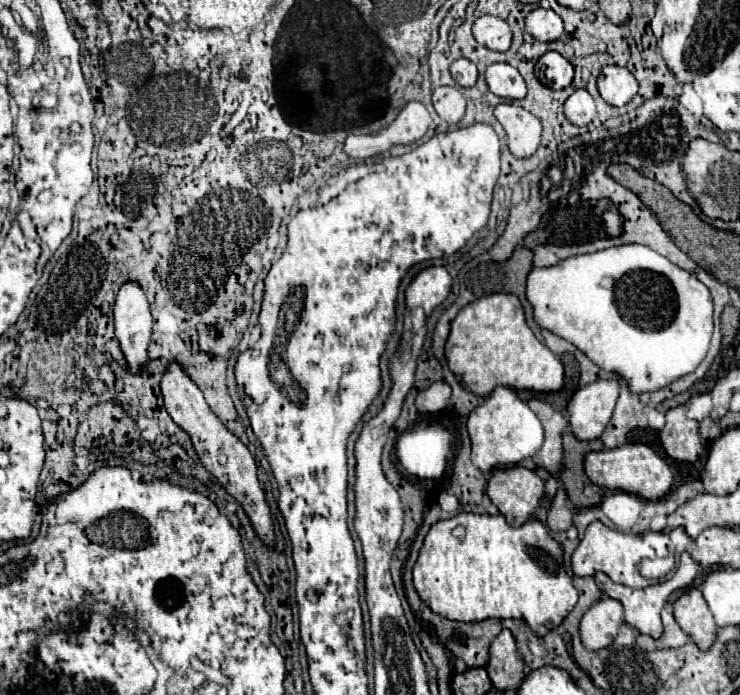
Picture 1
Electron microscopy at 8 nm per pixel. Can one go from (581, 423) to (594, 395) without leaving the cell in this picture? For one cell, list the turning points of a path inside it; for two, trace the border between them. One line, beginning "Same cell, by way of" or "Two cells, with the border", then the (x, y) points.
Same cell, by way of (588, 409)

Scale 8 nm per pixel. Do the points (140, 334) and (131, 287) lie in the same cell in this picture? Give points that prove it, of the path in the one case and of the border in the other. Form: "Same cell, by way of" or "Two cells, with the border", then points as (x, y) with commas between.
Same cell, by way of (136, 311)

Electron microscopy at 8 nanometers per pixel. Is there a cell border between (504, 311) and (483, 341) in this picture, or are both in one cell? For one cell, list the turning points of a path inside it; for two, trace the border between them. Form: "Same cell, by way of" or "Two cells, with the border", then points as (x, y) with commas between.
Same cell, by way of (480, 327)

